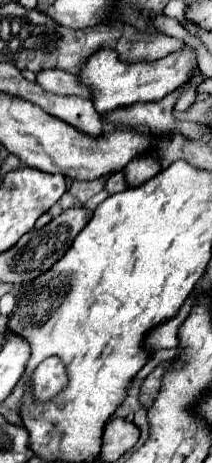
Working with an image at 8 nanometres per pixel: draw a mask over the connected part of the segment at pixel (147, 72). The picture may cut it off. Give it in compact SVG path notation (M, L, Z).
M185 47L179 57L165 57L163 61L137 62L119 61L119 53L115 49L99 49L95 55L87 57L83 67L75 73L83 85L91 89L91 101L99 115L111 113L121 107L129 107L135 103L159 101L165 95L175 91L183 81L187 81L187 65L195 61L195 53L191 47Z

